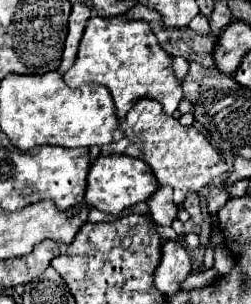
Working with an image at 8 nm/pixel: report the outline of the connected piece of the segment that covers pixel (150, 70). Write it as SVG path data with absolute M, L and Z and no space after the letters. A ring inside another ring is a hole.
M91 17L87 21L83 39L79 43L79 53L73 67L63 75L63 81L69 87L79 87L81 83L99 83L105 85L115 101L115 113L119 119L135 105L135 101L147 97L163 105L167 115L173 115L179 101L183 99L179 91L179 81L173 75L169 55L159 47L147 21L125 19L125 17Z

